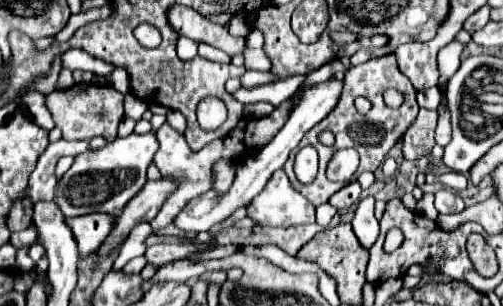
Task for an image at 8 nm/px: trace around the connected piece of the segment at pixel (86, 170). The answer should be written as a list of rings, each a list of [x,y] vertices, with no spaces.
[[[155,132],[149,134],[129,134],[125,138],[117,136],[113,142],[99,150],[85,150],[75,156],[73,166],[69,168],[69,174],[65,174],[59,180],[57,186],[57,200],[63,208],[63,214],[73,216],[85,216],[85,214],[119,214],[123,206],[143,188],[147,182],[147,166],[153,160],[157,148]]]

